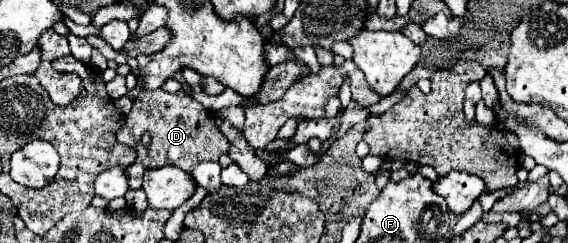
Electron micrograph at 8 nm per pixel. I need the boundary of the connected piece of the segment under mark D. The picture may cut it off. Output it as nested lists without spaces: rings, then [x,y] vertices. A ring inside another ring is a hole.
[[[163,90],[139,92],[139,96],[133,100],[131,112],[127,114],[127,122],[117,132],[117,142],[137,150],[137,160],[127,168],[129,188],[133,190],[141,188],[143,174],[149,168],[161,168],[165,164],[171,164],[191,172],[193,166],[197,166],[197,162],[219,160],[219,156],[229,154],[229,140],[221,134],[213,112],[203,108],[183,90],[175,94]],[[143,132],[151,134],[149,146],[141,144]]]

